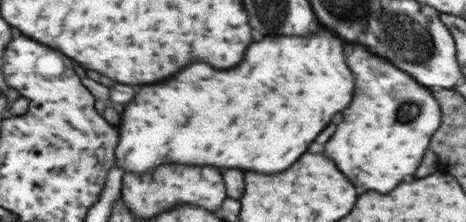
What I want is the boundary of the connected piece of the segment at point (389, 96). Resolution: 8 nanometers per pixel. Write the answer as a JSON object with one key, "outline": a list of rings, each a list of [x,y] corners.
{"outline":[[[361,45],[351,47],[347,65],[351,65],[351,73],[355,73],[355,101],[343,109],[343,119],[323,145],[323,155],[331,157],[357,187],[389,193],[419,167],[429,137],[439,125],[441,113],[437,99],[410,74],[363,51]]]}

